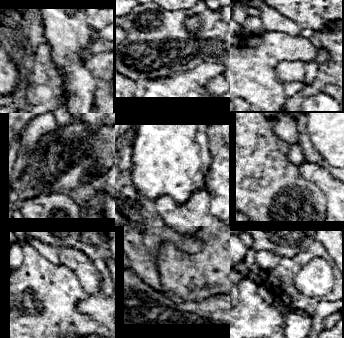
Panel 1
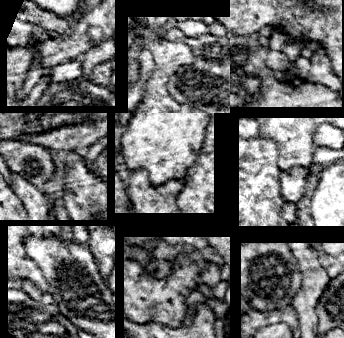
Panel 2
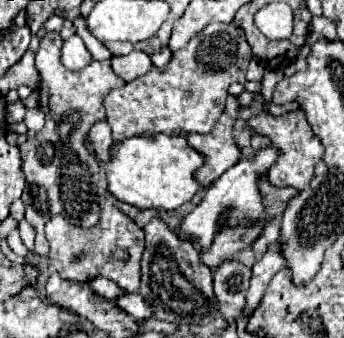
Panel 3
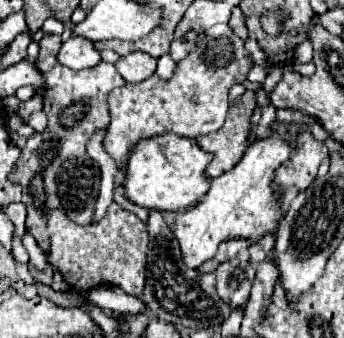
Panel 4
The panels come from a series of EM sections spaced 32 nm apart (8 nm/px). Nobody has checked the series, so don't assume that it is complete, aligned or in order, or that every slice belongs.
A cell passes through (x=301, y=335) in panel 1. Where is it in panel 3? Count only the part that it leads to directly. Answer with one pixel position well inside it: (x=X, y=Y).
(x=321, y=29)

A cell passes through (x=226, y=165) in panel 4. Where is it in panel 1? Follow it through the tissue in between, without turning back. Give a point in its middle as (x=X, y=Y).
(x=185, y=220)

